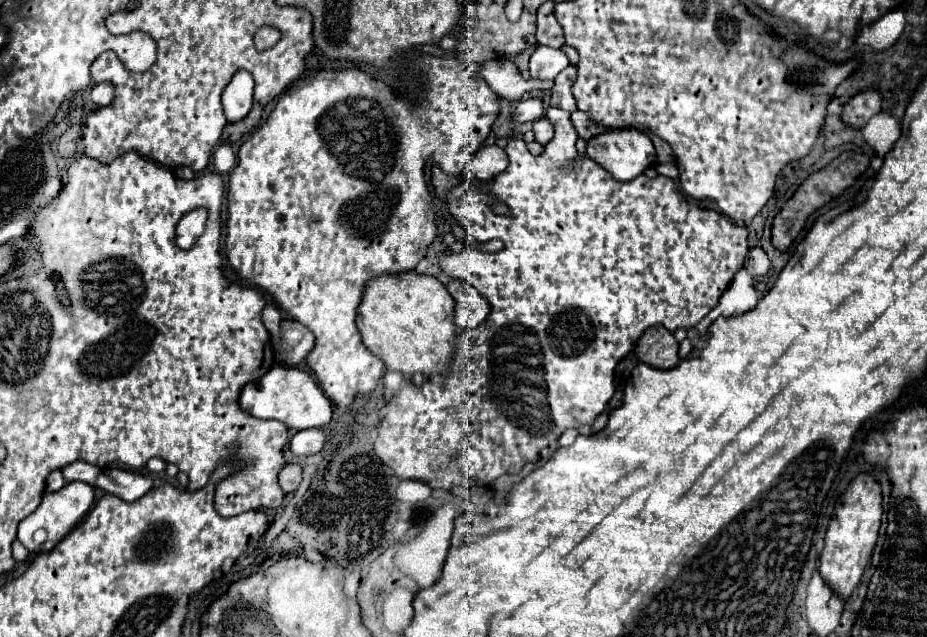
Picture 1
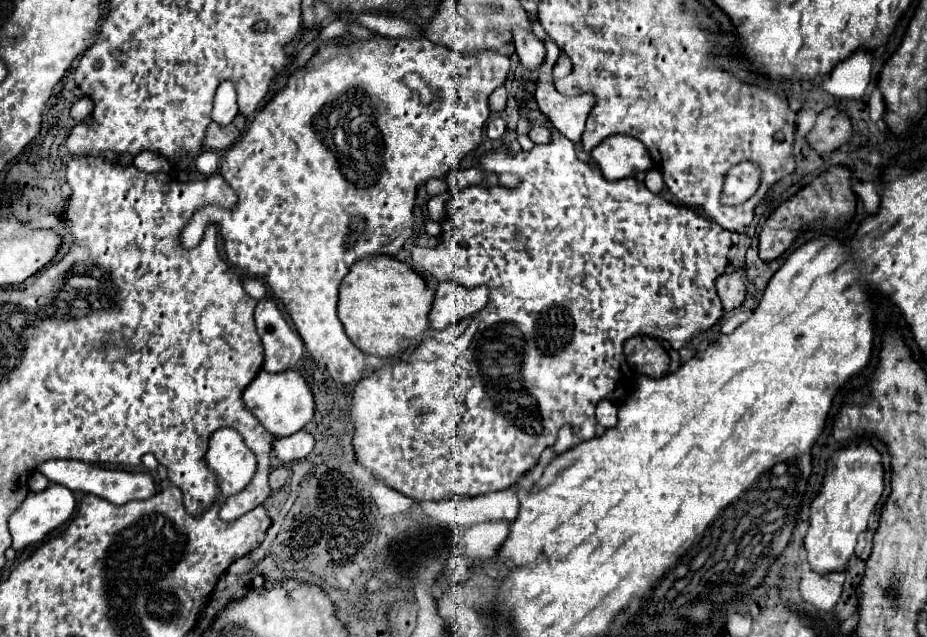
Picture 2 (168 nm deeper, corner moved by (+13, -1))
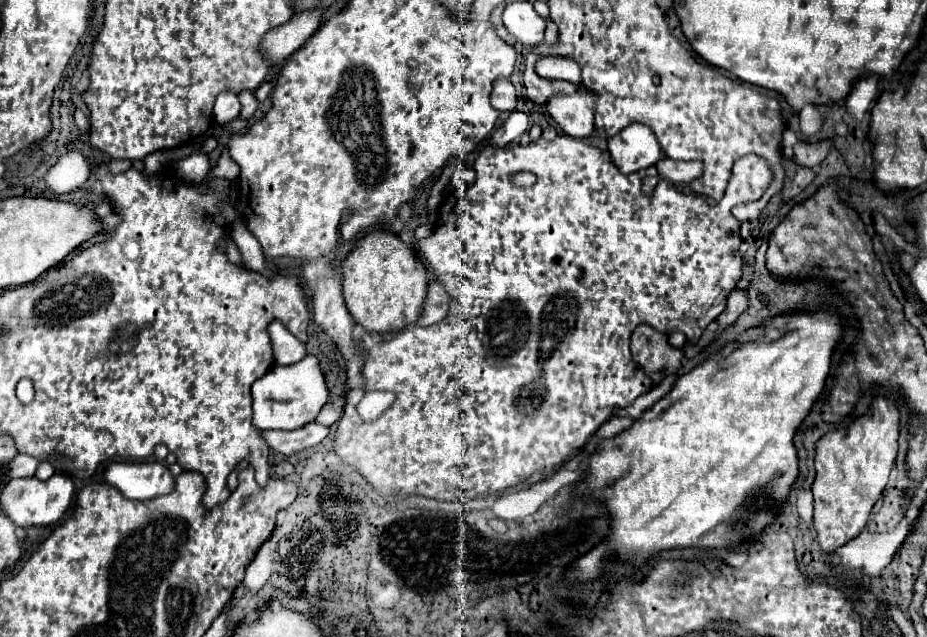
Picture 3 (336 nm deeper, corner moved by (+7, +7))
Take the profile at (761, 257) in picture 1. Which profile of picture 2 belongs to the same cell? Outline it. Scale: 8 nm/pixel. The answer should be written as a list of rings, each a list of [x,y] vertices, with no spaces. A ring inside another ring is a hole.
[[[738,267],[732,273],[724,273],[720,279],[716,279],[716,289],[718,289],[720,301],[722,301],[726,311],[738,307],[744,301],[744,295],[746,295],[744,267]]]

